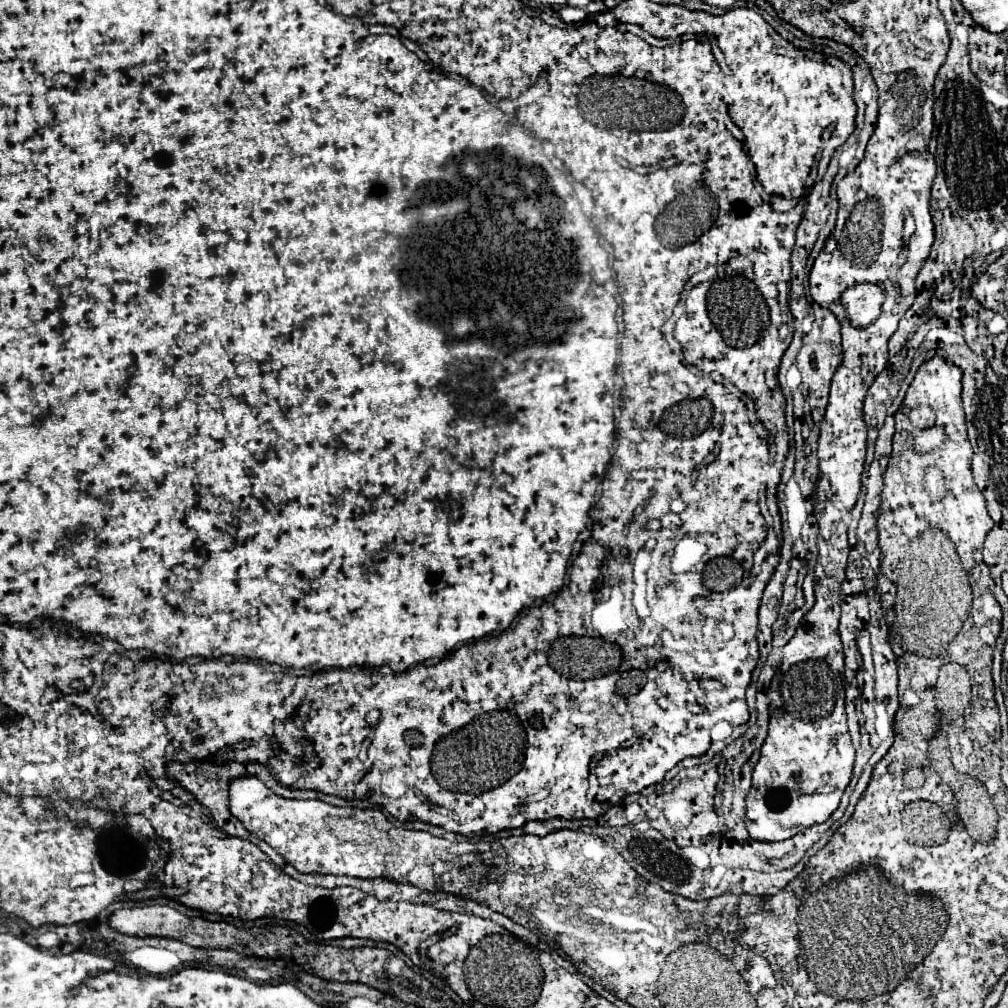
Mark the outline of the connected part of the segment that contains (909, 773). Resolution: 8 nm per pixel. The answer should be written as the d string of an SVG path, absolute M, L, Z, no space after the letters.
M909 768L904 774L904 785L910 789L915 789L923 785L925 776L919 768Z

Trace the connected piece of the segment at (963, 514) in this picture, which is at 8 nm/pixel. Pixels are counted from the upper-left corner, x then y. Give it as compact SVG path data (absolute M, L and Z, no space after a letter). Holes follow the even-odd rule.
M932 358L924 362L908 386L902 408L896 414L896 434L894 434L894 450L884 474L884 490L882 490L882 506L878 516L878 536L880 536L880 560L896 560L896 556L908 556L908 544L920 536L920 532L928 528L940 528L948 532L948 538L956 544L956 552L960 554L962 564L980 564L984 538L992 530L992 518L986 510L986 500L982 492L976 488L970 472L972 462L972 446L968 444L964 408L962 408L962 372L954 364L948 364L944 358ZM922 408L924 418L906 418L912 410Z

